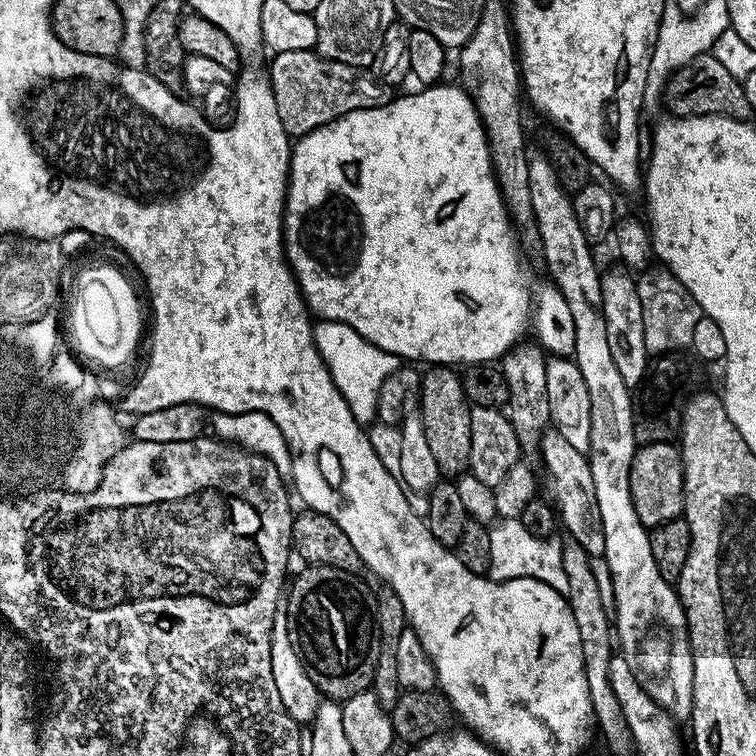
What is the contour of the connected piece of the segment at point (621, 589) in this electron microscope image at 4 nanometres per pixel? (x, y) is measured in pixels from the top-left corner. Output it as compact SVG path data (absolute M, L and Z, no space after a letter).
M529 147L528 164L529 164L529 186L530 186L530 201L533 207L533 216L536 219L536 226L538 234L540 235L539 251L544 254L544 264L548 267L548 272L552 275L551 283L562 294L562 298L566 298L566 306L570 306L570 314L574 317L574 346L571 351L574 353L574 361L578 369L582 372L583 381L587 385L587 393L590 394L590 419L591 419L591 433L590 433L590 449L586 455L588 458L588 465L590 466L590 474L594 474L594 498L598 498L598 514L600 515L600 525L602 526L602 534L604 535L604 550L602 559L608 563L608 572L612 575L612 596L610 592L610 600L614 605L614 636L618 641L619 651L622 653L625 662L630 666L630 670L638 678L638 682L645 690L654 698L659 708L664 709L669 716L675 718L677 721L687 721L690 716L690 705L692 702L692 687L694 686L694 662L692 661L692 647L688 641L688 623L686 622L686 614L684 607L680 601L680 593L666 578L662 578L658 574L658 566L654 566L654 554L650 554L650 538L648 537L649 529L645 528L642 522L639 521L638 514L635 513L634 502L631 500L630 490L630 470L631 463L634 462L635 454L638 449L636 439L634 438L634 426L632 425L632 414L634 411L634 396L630 393L630 385L622 382L622 374L618 374L618 366L614 366L614 357L610 354L610 345L606 338L606 314L604 313L604 295L602 294L602 286L600 285L600 277L602 275L601 269L596 269L596 260L592 257L594 252L593 245L589 244L586 236L583 234L583 228L579 224L578 218L575 216L575 206L573 204L573 197L566 194L565 185L561 184L554 166L548 161L548 155L539 147Z

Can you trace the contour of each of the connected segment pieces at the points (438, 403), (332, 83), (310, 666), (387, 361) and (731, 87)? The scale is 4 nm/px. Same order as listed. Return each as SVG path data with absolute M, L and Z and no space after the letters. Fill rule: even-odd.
M432 366L427 371L421 375L418 393L422 426L440 473L448 478L459 478L468 472L470 462L470 410L473 405L468 403L459 371L448 366Z
M286 50L275 53L271 59L270 83L274 94L274 106L278 106L278 118L282 118L282 126L288 131L289 137L305 136L315 128L334 122L354 110L376 108L379 104L385 103L385 89L375 75L369 74L365 69L355 68L337 60L323 60L312 50Z
M313 564L291 577L286 592L286 615L288 633L294 650L300 655L304 669L310 674L321 697L337 702L354 698L354 694L369 691L378 666L380 635L376 633L376 618L373 609L364 599L370 596L369 589L351 571L333 568L330 564Z
M320 320L312 329L312 342L356 421L361 426L375 421L378 416L378 390L382 390L382 382L386 382L390 374L401 368L400 357L374 346L369 340L362 338L358 330L337 320Z
M710 54L695 56L686 66L668 77L664 85L662 101L674 116L729 116L735 120L748 120L754 109L746 102L746 94L741 77L730 74L718 58Z

